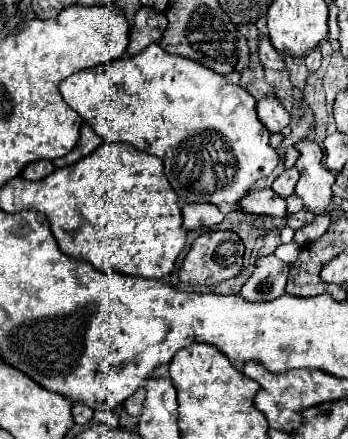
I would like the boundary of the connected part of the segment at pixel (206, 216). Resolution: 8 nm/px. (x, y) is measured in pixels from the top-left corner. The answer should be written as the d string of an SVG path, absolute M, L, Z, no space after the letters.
M186 203L182 207L182 217L184 217L184 229L190 231L222 223L224 213L218 207L212 207L212 203Z

